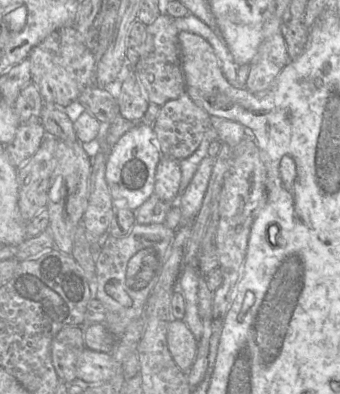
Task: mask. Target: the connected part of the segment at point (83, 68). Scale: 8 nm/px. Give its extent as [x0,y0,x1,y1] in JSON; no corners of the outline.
[27,25,95,109]

